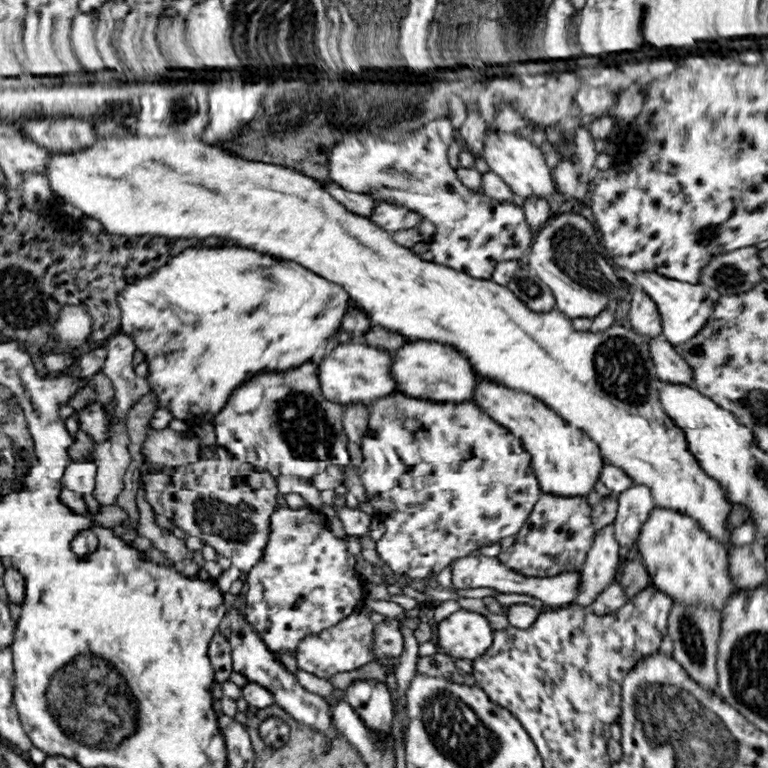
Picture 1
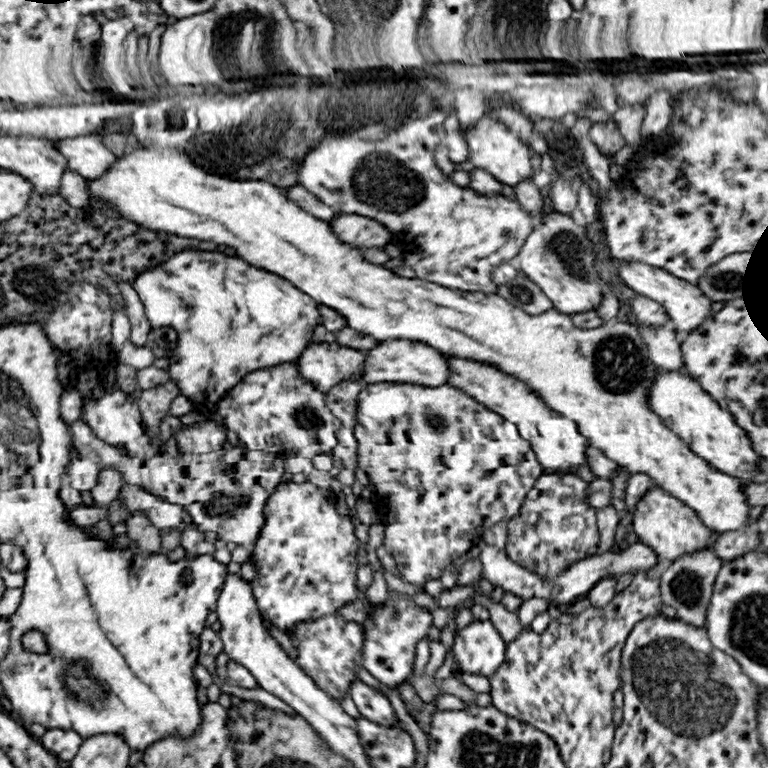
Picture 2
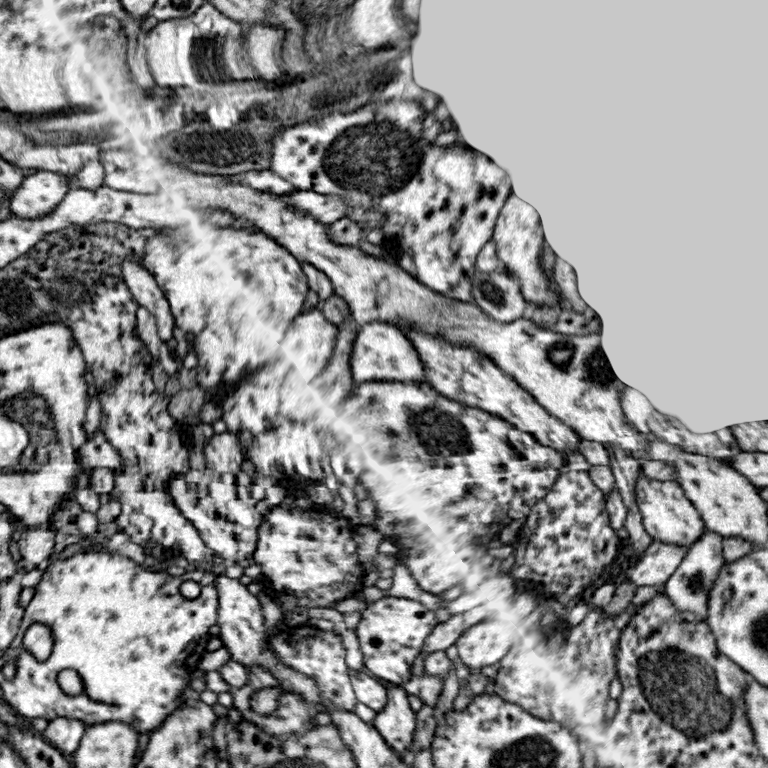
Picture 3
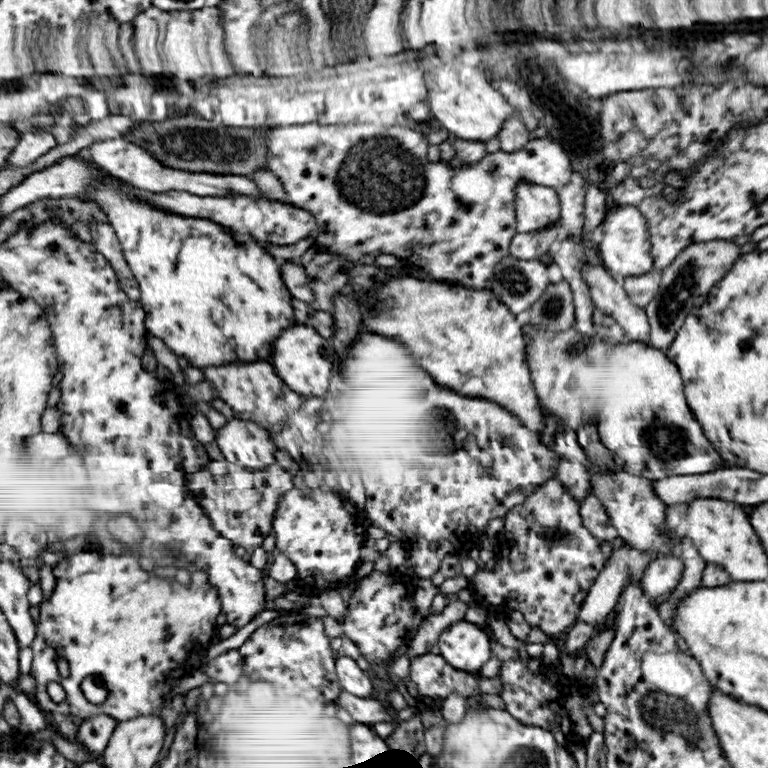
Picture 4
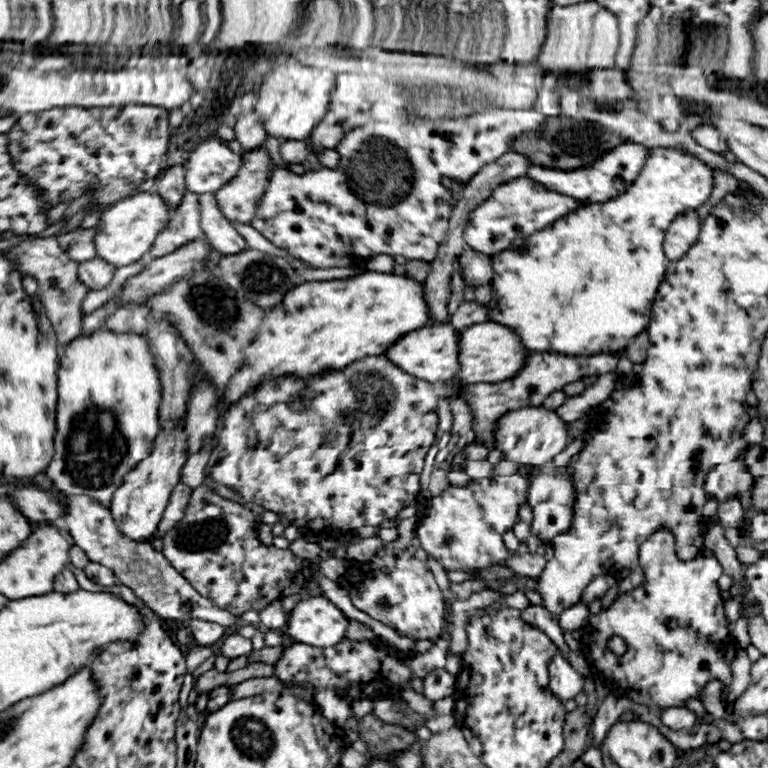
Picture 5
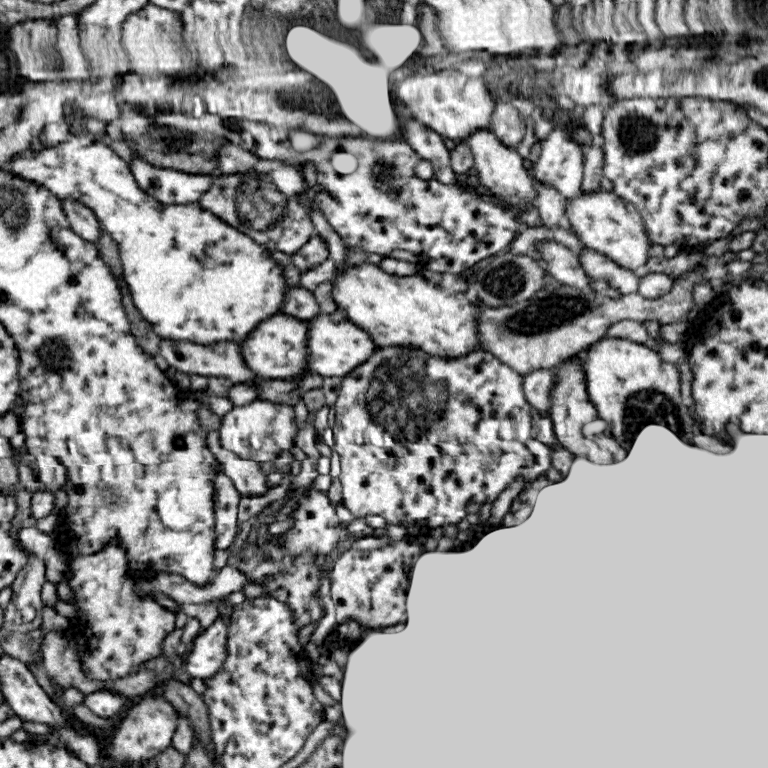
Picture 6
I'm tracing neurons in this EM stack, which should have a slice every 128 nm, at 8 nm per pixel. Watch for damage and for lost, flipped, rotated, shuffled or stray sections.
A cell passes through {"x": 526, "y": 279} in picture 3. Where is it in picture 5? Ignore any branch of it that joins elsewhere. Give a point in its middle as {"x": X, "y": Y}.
{"x": 237, "y": 201}

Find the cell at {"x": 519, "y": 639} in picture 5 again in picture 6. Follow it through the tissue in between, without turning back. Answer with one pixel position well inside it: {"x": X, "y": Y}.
{"x": 261, "y": 708}

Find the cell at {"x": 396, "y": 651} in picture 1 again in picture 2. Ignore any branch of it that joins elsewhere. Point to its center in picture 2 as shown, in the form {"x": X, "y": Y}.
{"x": 388, "y": 643}

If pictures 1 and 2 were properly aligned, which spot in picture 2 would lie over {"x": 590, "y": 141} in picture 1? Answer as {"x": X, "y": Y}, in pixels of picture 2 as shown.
{"x": 589, "y": 146}

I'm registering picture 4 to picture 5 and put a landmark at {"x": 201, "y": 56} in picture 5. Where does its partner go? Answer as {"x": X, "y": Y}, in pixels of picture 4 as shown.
{"x": 571, "y": 40}

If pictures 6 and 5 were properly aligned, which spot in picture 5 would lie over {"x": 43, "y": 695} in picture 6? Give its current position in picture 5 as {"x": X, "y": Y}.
{"x": 728, "y": 704}

